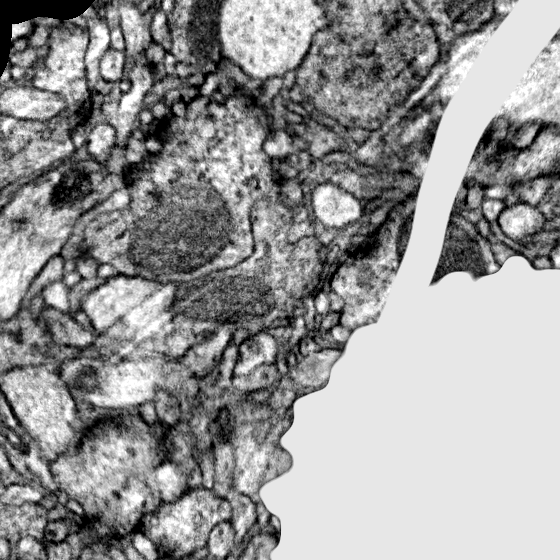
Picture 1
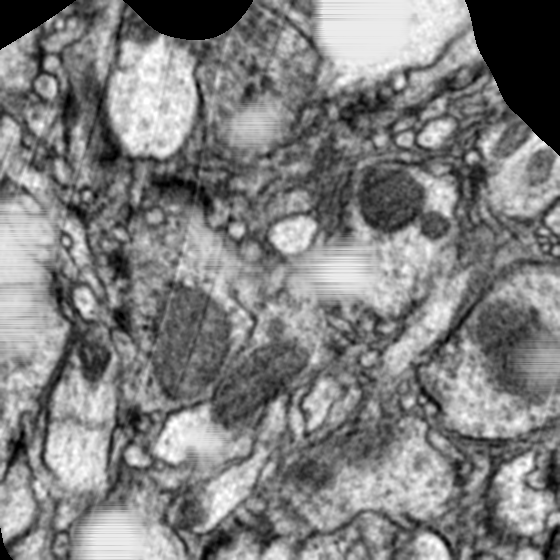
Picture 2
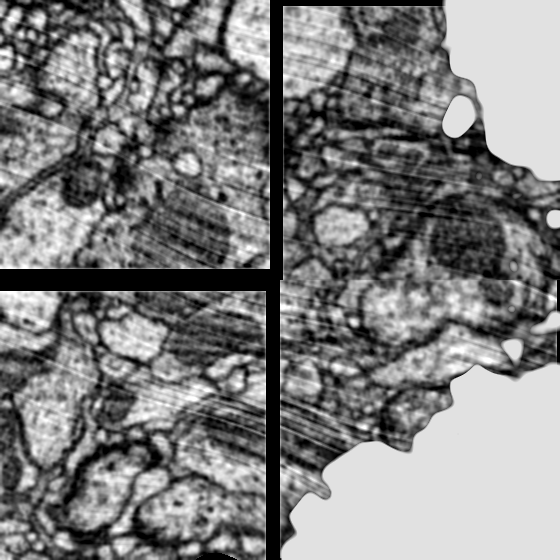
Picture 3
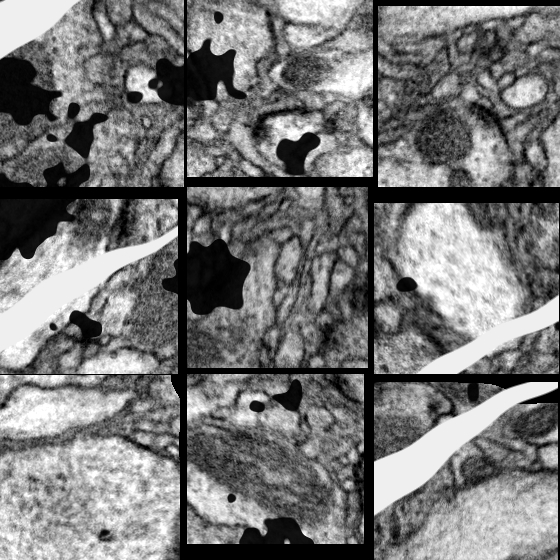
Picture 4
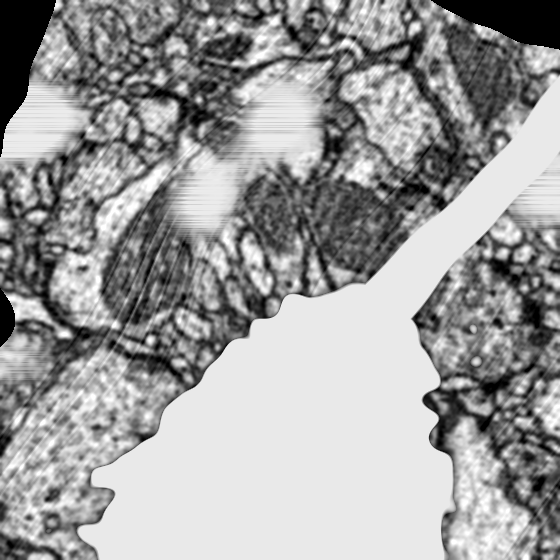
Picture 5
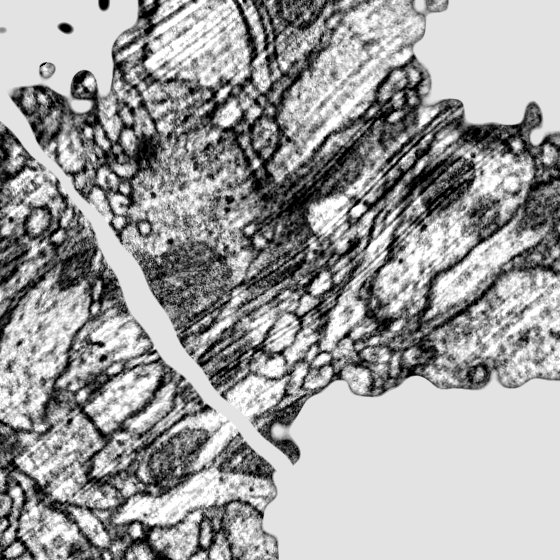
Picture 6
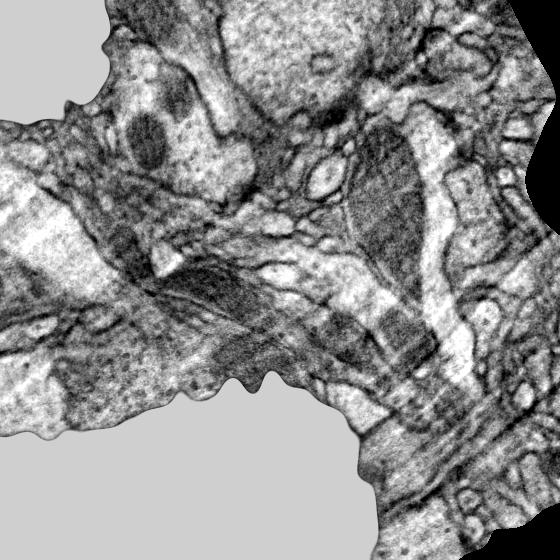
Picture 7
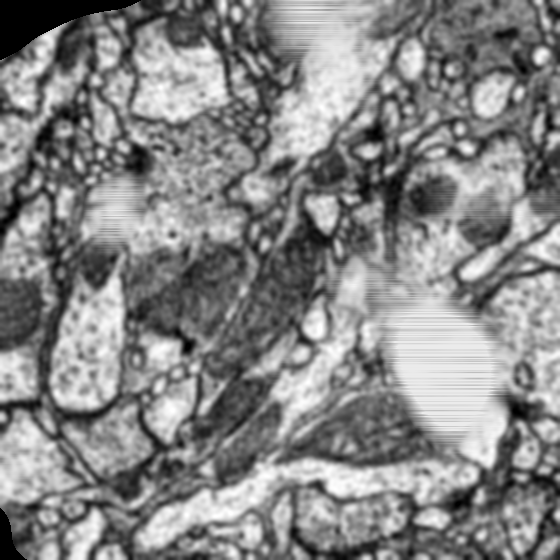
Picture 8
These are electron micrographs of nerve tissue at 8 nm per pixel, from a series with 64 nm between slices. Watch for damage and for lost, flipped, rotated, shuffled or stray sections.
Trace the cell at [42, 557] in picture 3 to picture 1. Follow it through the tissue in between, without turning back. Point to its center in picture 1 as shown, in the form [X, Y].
[57, 532]

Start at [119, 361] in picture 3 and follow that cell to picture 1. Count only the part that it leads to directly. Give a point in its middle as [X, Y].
[63, 327]

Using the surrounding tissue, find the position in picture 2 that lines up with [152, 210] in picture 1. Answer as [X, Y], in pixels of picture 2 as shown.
[156, 341]

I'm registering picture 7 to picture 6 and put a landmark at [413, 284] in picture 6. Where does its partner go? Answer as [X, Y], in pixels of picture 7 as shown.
[224, 161]

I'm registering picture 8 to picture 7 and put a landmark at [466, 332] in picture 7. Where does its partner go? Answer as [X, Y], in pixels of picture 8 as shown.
[235, 515]

